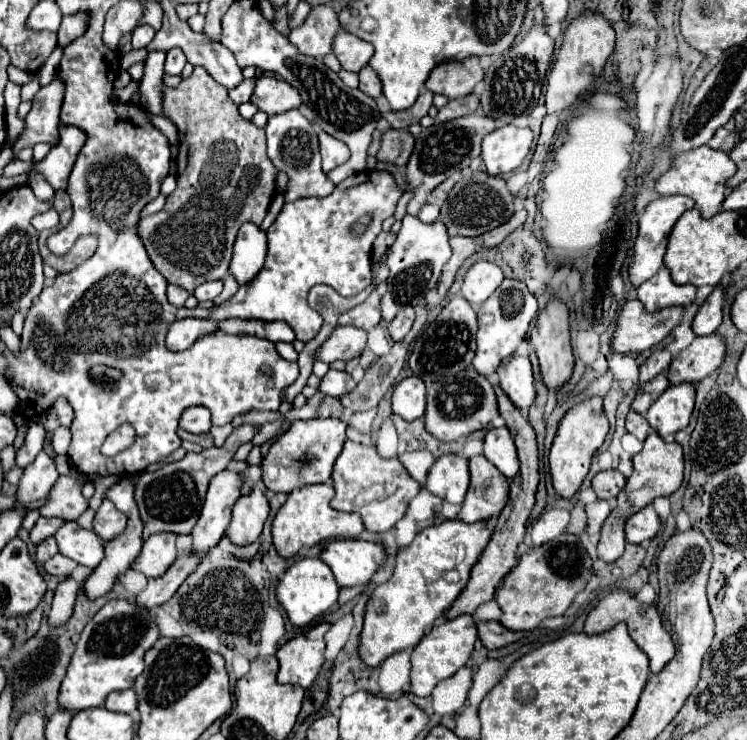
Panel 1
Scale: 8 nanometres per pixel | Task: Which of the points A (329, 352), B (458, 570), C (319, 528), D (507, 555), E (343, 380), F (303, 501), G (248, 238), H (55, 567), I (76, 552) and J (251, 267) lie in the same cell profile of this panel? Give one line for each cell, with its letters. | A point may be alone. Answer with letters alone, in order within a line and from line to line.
A
B
C F
D
E
G J
H
I

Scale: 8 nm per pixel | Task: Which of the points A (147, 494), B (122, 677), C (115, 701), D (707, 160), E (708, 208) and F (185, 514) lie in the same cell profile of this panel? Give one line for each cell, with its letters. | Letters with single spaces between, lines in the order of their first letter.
A F
B
C
D E

